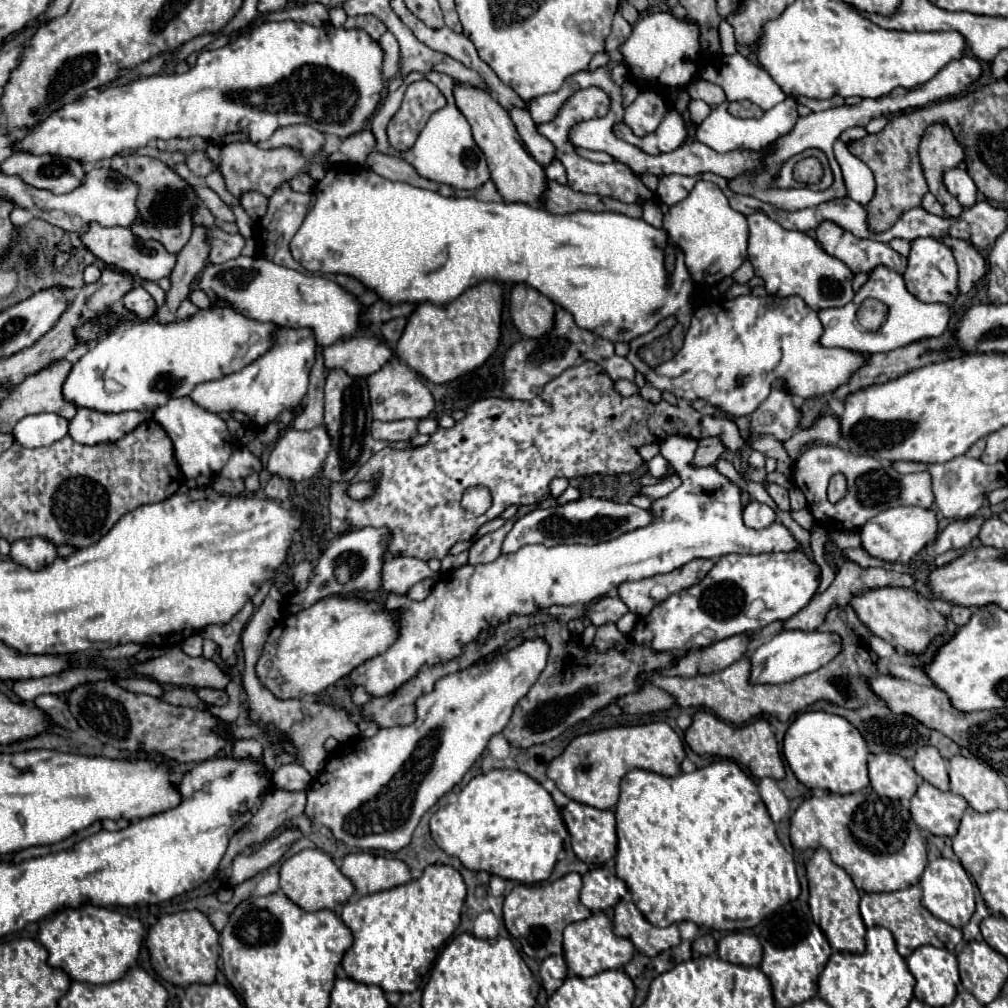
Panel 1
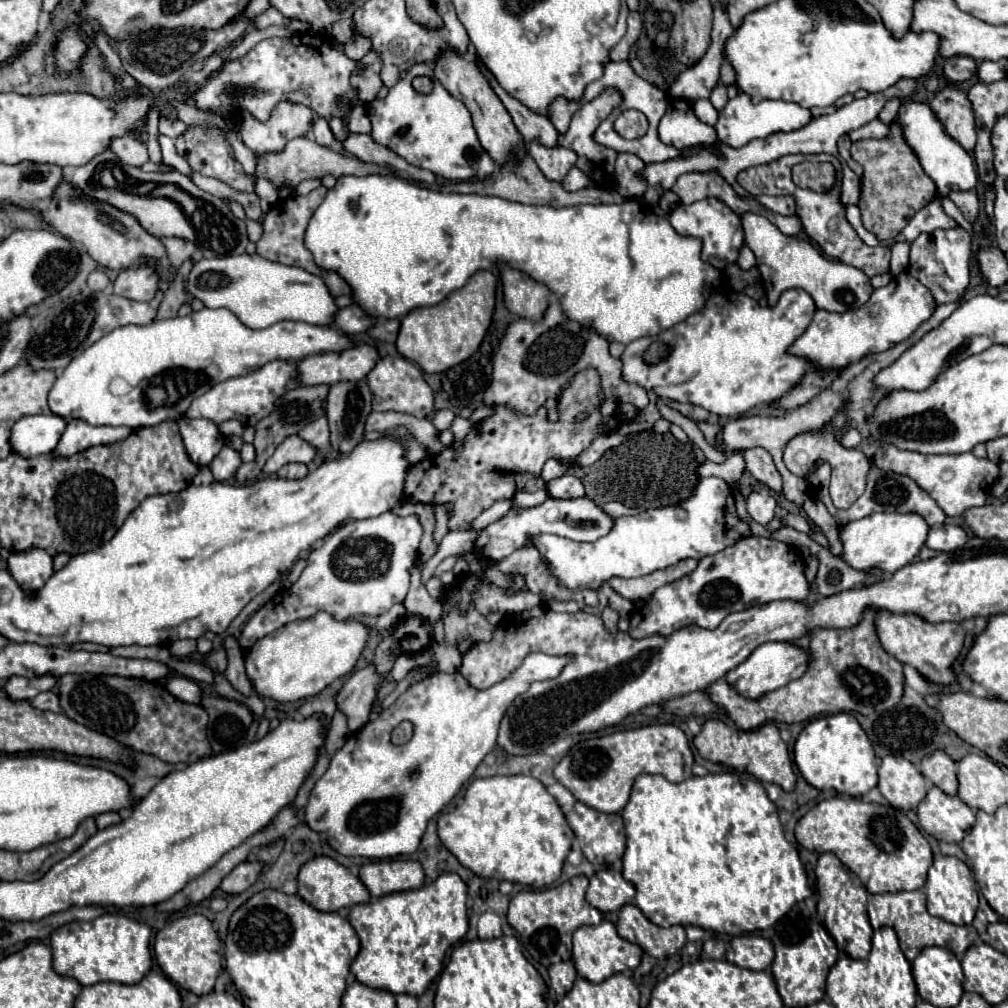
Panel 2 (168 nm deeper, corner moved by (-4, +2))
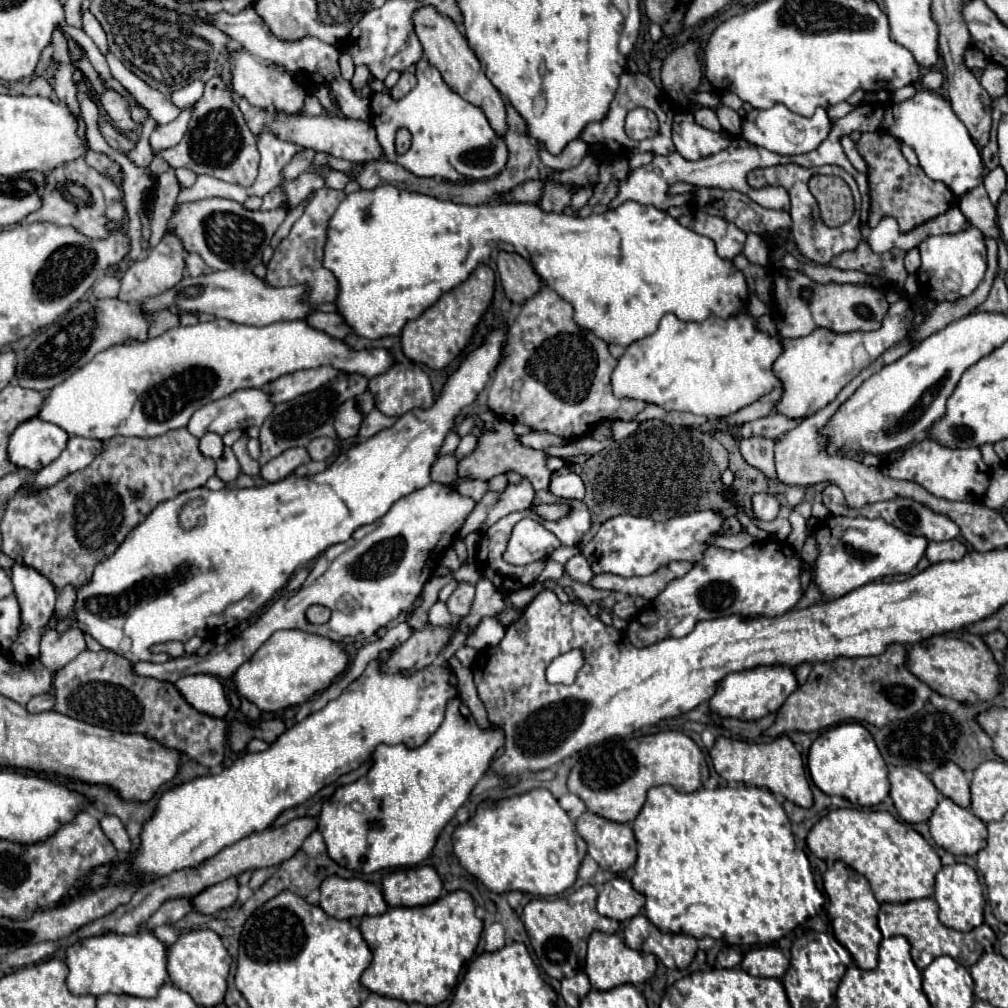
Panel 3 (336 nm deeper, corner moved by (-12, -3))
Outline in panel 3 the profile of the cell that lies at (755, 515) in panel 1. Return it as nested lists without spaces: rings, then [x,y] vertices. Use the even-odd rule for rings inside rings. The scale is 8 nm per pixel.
[[[755,494],[751,498],[753,504],[753,516],[757,520],[775,520],[779,514],[779,502],[771,494]]]

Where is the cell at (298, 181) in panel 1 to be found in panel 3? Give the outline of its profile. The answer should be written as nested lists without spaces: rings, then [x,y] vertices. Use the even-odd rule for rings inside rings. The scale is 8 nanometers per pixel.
[[[331,170],[331,172],[325,176],[327,186],[329,186],[329,188],[335,188],[335,190],[343,190],[349,180],[351,180],[351,176],[345,174],[345,172],[339,172],[339,170]]]

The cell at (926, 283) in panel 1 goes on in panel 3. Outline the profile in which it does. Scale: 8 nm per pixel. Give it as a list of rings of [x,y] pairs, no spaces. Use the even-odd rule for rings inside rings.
[[[969,226],[967,230],[957,234],[929,236],[919,244],[919,250],[921,250],[921,268],[917,276],[919,276],[921,292],[925,292],[935,302],[969,296],[979,286],[987,270],[985,236],[975,226]]]

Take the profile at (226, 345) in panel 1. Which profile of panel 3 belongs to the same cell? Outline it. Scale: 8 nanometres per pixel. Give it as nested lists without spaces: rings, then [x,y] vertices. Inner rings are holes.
[[[231,320],[199,322],[197,326],[171,328],[153,340],[117,344],[99,352],[87,366],[79,368],[73,376],[69,376],[47,394],[37,416],[43,418],[43,422],[51,422],[67,430],[69,436],[83,436],[93,440],[107,440],[113,436],[151,438],[187,426],[191,414],[211,400],[219,400],[243,388],[263,388],[283,374],[319,366],[333,366],[349,374],[357,372],[373,378],[375,374],[383,374],[383,370],[389,370],[393,366],[393,356],[387,348],[355,352],[347,348],[345,342],[311,328],[305,320],[275,322],[261,328],[235,324]]]

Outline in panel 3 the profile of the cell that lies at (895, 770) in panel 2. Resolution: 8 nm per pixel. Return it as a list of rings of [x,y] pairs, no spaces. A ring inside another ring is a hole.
[[[897,766],[889,772],[891,798],[901,820],[909,824],[927,822],[941,800],[939,790],[927,774],[913,766]]]

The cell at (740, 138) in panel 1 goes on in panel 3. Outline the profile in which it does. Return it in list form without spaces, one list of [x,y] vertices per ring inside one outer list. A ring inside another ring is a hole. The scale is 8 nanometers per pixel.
[[[775,104],[769,110],[751,110],[745,118],[743,118],[743,132],[741,136],[761,148],[767,148],[771,152],[777,154],[805,154],[811,152],[815,148],[819,148],[819,144],[827,138],[827,134],[831,132],[831,120],[827,116],[825,108],[815,110],[815,114],[811,118],[803,118],[799,114],[793,114],[787,106],[783,104]]]

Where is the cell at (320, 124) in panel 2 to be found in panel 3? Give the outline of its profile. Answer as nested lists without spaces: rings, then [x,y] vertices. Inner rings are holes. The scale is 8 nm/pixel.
[[[307,96],[305,98],[305,102],[303,102],[303,110],[309,114],[309,116],[317,116],[317,114],[323,114],[325,110],[323,110],[323,106],[319,104],[319,100],[315,98],[315,96]]]

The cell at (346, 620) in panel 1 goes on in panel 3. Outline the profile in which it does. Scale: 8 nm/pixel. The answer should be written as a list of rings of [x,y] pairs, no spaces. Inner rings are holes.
[[[279,630],[279,634],[273,634],[271,640],[255,652],[251,662],[239,666],[233,674],[233,686],[237,696],[247,698],[259,710],[277,712],[313,698],[315,692],[325,690],[337,676],[341,676],[345,668],[347,654],[337,642],[301,630]]]

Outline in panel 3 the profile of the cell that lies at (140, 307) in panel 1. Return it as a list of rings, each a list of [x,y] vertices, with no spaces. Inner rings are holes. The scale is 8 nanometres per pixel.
[[[167,234],[151,252],[147,258],[143,258],[141,262],[135,262],[133,266],[129,266],[129,270],[125,272],[123,280],[121,280],[121,294],[119,300],[123,302],[143,302],[151,296],[163,294],[165,290],[169,290],[171,286],[179,284],[185,272],[185,250],[183,244],[179,242],[179,238],[175,234]]]

